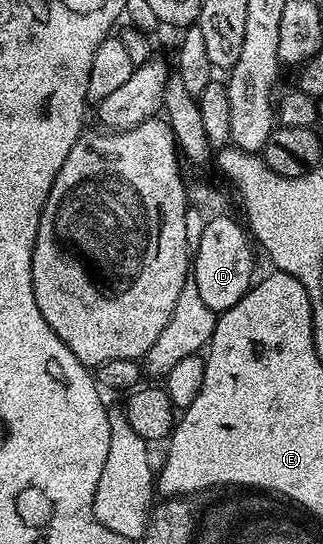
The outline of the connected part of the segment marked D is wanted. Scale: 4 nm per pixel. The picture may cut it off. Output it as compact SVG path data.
M228 216L211 217L207 223L208 232L201 230L200 244L194 249L190 276L196 283L202 302L206 302L210 310L219 314L225 312L230 306L234 306L234 302L244 297L254 283L254 275L252 276L253 241L242 224L242 229L240 229L239 222L231 220Z

